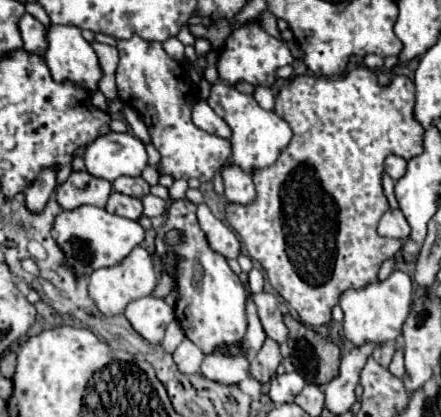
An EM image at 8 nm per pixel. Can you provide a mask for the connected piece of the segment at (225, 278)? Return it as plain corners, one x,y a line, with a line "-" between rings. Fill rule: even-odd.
175,200
169,208
169,218
163,228
157,232
157,254
163,256
165,252
175,252
179,256
177,262
177,306
175,318
183,326
183,332
189,340
193,340
205,354
217,352
219,348
225,354
243,354
241,342
247,330
247,316
245,316
245,300
247,288
241,284
239,276
229,268
227,260
221,254
215,254
203,230
199,228
195,216
195,204
189,200
-
169,230
179,230
183,238
177,244
167,244
165,234

